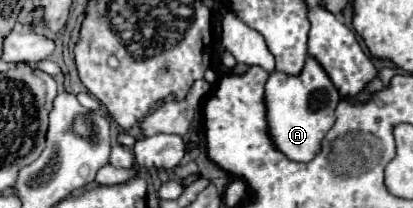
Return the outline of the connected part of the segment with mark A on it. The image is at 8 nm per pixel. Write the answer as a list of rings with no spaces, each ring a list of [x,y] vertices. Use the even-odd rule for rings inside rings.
[[[308,56],[300,74],[284,74],[272,72],[266,82],[266,110],[270,122],[270,134],[276,146],[296,162],[308,162],[320,150],[320,142],[326,136],[326,130],[334,124],[336,104],[340,100],[340,92],[334,82],[322,70],[314,56]]]

